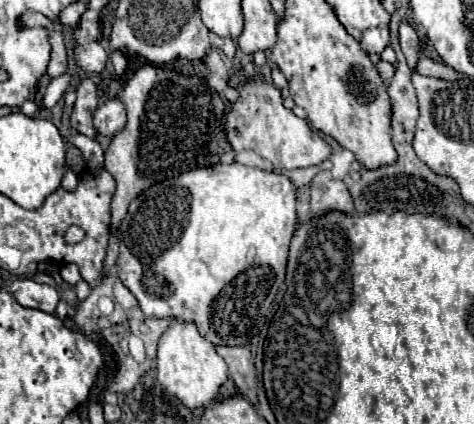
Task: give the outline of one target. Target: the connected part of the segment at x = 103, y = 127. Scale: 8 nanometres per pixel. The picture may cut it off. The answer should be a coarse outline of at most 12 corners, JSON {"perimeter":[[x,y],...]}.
{"perimeter":[[108,98],[94,112],[94,128],[114,136],[126,124],[126,106]]}

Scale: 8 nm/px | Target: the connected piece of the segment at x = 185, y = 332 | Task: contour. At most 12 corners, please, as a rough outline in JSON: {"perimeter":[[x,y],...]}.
{"perimeter":[[194,322],[158,342],[158,382],[188,408],[228,380],[226,362]]}

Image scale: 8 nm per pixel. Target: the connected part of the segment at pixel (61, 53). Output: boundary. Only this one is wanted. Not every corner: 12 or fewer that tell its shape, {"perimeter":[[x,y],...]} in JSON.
{"perimeter":[[60,20],[50,22],[52,60],[48,76],[56,78],[68,68],[68,54]]}

